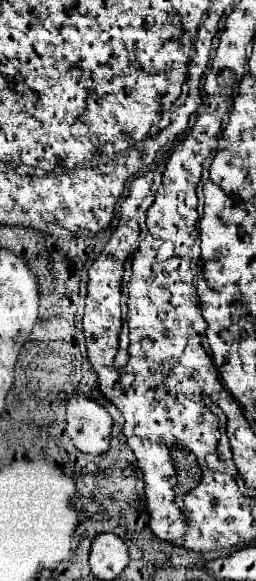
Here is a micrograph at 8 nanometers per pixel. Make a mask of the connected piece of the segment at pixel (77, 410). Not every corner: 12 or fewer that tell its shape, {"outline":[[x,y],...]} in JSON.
{"outline":[[88,396],[68,400],[74,446],[92,456],[110,448],[112,418]]}

